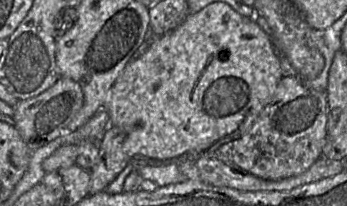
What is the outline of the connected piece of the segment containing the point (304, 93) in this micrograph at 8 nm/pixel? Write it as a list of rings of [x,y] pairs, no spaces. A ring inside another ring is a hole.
[[[282,76],[277,84],[271,101],[240,138],[220,146],[215,154],[225,157],[239,170],[266,180],[281,180],[296,176],[307,170],[322,157],[322,150],[327,139],[327,95],[305,86],[294,76]]]

